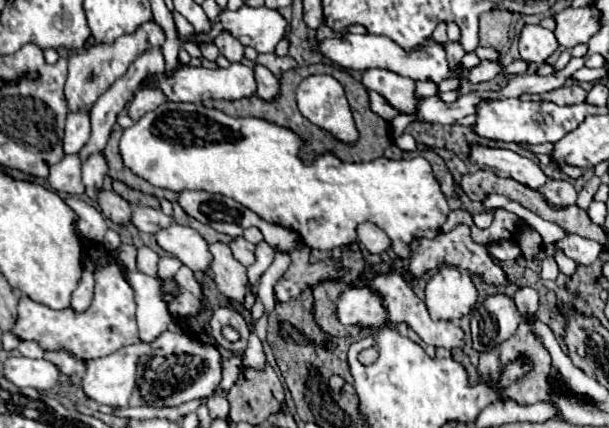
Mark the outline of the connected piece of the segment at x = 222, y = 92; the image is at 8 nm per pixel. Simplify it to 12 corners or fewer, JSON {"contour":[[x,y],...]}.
{"contour":[[178,61],[172,73],[148,75],[140,89],[168,101],[242,99],[256,93],[242,63],[204,69]]}

